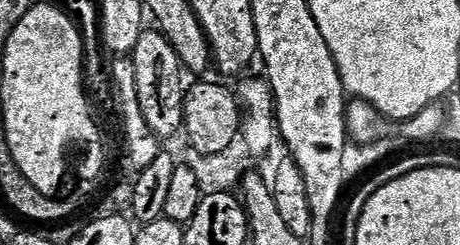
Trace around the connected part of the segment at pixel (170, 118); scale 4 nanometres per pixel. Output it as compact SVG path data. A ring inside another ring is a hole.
M156 28L144 30L131 55L136 69L135 90L142 109L142 115L158 138L173 137L184 128L184 107L187 87L183 85L185 68L181 64L178 52L165 35Z

